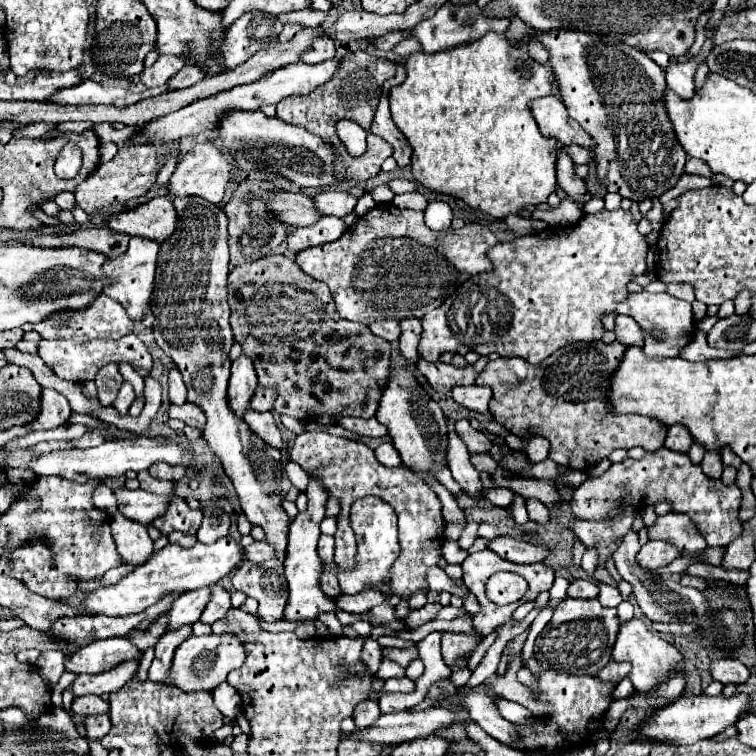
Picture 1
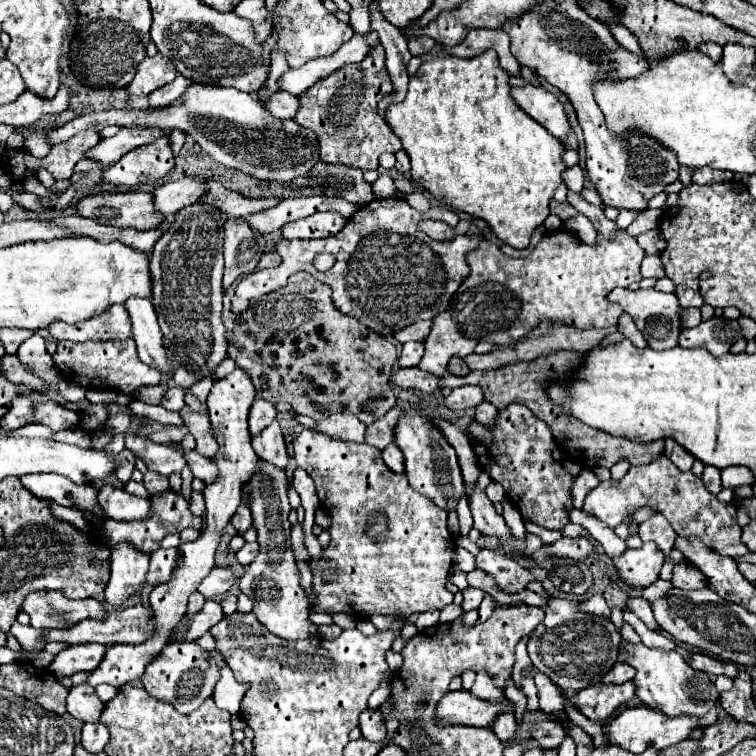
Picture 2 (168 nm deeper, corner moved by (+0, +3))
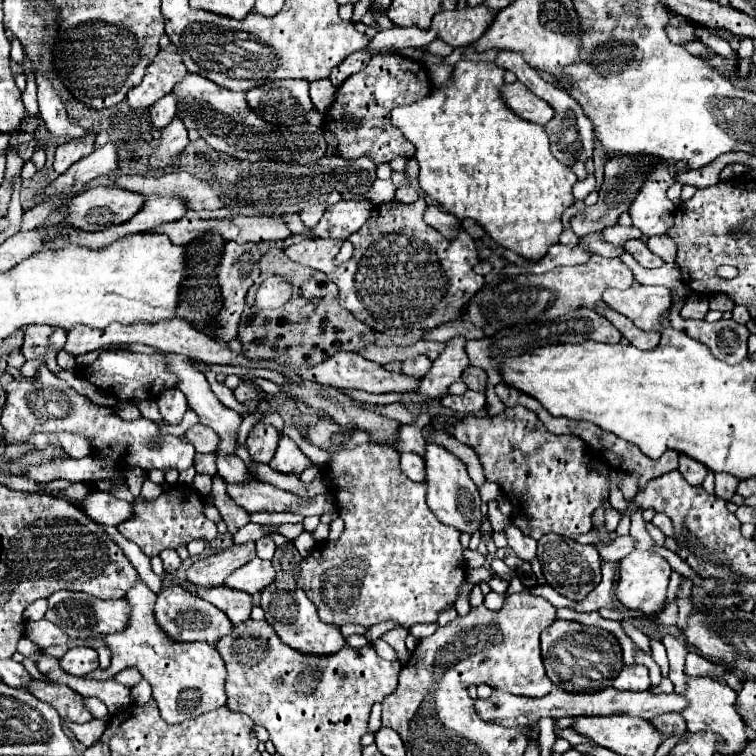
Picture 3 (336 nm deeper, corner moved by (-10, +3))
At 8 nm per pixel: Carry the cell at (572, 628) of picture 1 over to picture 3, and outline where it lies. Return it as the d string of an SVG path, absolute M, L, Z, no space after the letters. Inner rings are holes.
M558 619L542 633L540 641L546 675L558 689L566 689L570 693L594 693L598 689L608 689L624 667L622 649L616 637L600 627L586 627Z

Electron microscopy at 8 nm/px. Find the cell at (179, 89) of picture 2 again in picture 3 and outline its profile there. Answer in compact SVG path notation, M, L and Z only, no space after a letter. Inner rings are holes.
M170 93L150 107L150 121L154 129L164 129L176 117L176 97Z

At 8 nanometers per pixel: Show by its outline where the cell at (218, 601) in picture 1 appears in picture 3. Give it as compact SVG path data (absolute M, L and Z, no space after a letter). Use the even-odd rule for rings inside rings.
M178 585L164 587L162 593L158 595L156 619L158 619L158 625L166 633L170 633L170 637L176 641L204 641L210 645L216 645L216 641L226 637L226 633L230 633L230 629L234 627L230 619L226 617L226 613L222 613L218 607L206 603L200 597L190 595L186 589Z

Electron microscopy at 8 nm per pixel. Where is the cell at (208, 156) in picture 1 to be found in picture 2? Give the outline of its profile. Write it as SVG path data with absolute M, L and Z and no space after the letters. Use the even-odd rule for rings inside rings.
M184 175L178 181L170 181L164 183L162 187L158 187L152 195L154 195L154 205L162 215L174 215L178 209L192 205L196 201L200 201L200 197L204 195L206 187L206 177L202 175Z

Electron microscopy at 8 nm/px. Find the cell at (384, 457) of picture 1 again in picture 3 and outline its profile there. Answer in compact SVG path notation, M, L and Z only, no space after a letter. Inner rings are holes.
M400 453L400 467L412 481L426 479L426 465L422 465L422 457L416 453Z

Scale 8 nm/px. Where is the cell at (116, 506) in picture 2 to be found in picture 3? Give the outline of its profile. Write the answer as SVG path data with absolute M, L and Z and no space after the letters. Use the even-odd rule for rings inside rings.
M92 491L86 501L82 501L82 511L100 525L120 525L126 517L132 517L132 503L116 499L112 493Z

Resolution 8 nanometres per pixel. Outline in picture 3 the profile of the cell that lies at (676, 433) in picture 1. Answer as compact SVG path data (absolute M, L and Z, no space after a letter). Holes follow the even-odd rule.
M680 455L680 469L678 471L682 473L682 477L690 485L702 485L702 481L708 475L708 469L702 463L698 463L698 461L694 461L694 459L686 457L686 455Z

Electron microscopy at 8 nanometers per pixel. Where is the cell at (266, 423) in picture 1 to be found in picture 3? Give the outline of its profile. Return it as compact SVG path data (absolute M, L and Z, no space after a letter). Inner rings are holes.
M284 435L278 443L274 459L270 461L270 467L278 473L300 475L304 469L312 467L312 461L298 449L298 445L288 435Z

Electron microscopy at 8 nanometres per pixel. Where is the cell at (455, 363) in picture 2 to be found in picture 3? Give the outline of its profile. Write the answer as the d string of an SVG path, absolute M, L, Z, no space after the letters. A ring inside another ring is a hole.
M468 367L464 373L462 373L462 381L468 385L468 389L474 389L474 391L486 391L486 383L488 383L488 377L482 369L478 367Z

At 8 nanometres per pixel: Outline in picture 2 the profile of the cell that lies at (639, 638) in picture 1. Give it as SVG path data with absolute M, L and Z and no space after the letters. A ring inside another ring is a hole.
M626 643L622 651L626 655L626 663L636 669L636 697L640 697L644 705L660 709L670 717L678 713L696 715L702 727L708 727L718 719L718 693L714 689L714 683L708 679L706 673L692 669L682 653L678 653L676 649L672 653L662 653L662 649L644 647L644 643Z

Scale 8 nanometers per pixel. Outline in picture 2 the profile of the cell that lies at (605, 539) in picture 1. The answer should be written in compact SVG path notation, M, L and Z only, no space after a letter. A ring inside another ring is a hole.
M624 607L624 621L626 623L630 623L632 627L634 627L634 631L640 635L640 639L642 639L642 643L644 645L648 645L648 647L658 647L658 649L664 649L664 651L668 651L668 649L674 649L676 645L674 645L674 641L672 639L668 639L668 637L664 637L662 633L654 633L654 631L650 631L628 607Z

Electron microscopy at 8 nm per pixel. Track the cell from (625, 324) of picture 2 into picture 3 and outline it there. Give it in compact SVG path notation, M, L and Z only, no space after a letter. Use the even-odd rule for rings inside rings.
M608 309L606 311L606 319L610 323L616 325L616 329L638 349L654 349L658 347L658 341L660 341L660 335L658 333L650 333L650 331L642 331L638 329L630 319L618 315L614 309Z

